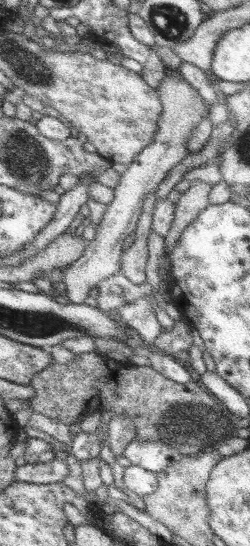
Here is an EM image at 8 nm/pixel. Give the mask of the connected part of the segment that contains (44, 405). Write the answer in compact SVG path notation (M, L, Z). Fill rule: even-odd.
M97 351L76 355L70 364L51 364L44 371L36 373L30 384L34 398L29 403L34 412L45 415L58 423L82 423L84 417L92 412L114 411L114 417L129 417L136 426L137 440L158 440L179 451L182 456L192 456L200 452L217 451L220 445L232 435L230 413L193 378L186 384L178 384L160 375L150 367L138 367L127 360L111 360L106 354Z

